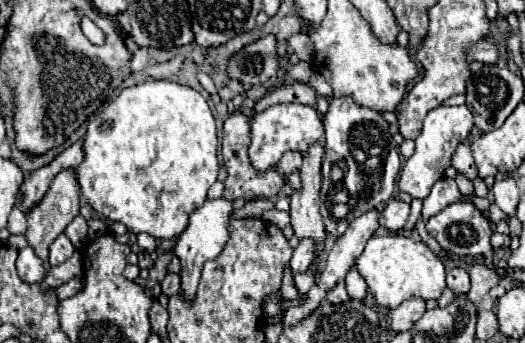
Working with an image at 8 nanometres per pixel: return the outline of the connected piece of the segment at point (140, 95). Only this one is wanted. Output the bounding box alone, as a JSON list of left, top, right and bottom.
[77,80,219,238]

